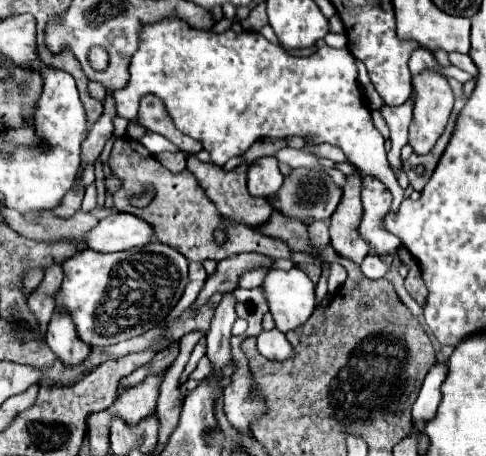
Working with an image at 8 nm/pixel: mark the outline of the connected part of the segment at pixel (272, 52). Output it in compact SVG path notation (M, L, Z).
M169 16L161 22L155 22L155 24L147 24L141 28L139 32L139 48L137 52L133 54L131 58L131 66L129 66L129 74L131 74L131 80L129 80L129 86L123 88L123 90L117 90L113 94L115 98L115 110L117 110L117 116L121 118L127 118L127 120L133 120L137 116L137 108L139 108L139 98L145 96L145 94L155 94L157 98L163 100L165 104L165 110L167 114L171 116L173 124L177 126L179 132L199 140L203 144L203 150L209 152L209 162L215 164L215 166L223 166L229 158L235 158L239 154L243 154L253 142L261 140L261 138L289 138L289 136L301 136L303 140L307 140L307 144L333 144L337 148L341 148L345 152L345 156L349 158L351 164L355 164L359 168L359 172L363 176L371 176L371 178L377 178L379 182L383 182L387 186L387 190L391 192L393 196L393 202L391 202L391 210L389 212L397 212L397 206L403 202L403 188L399 186L389 162L387 162L387 152L385 152L385 140L383 136L379 134L379 130L373 126L371 122L371 112L369 108L363 104L363 92L359 88L359 82L357 82L357 66L355 66L355 58L353 54L349 54L347 48L329 48L329 46L323 46L319 48L317 52L313 52L311 56L307 58L295 58L295 56L289 56L283 48L267 42L259 32L233 32L233 30L225 30L225 32L213 32L213 30L197 30L197 28L191 28L187 22L183 22L181 18L177 16Z

